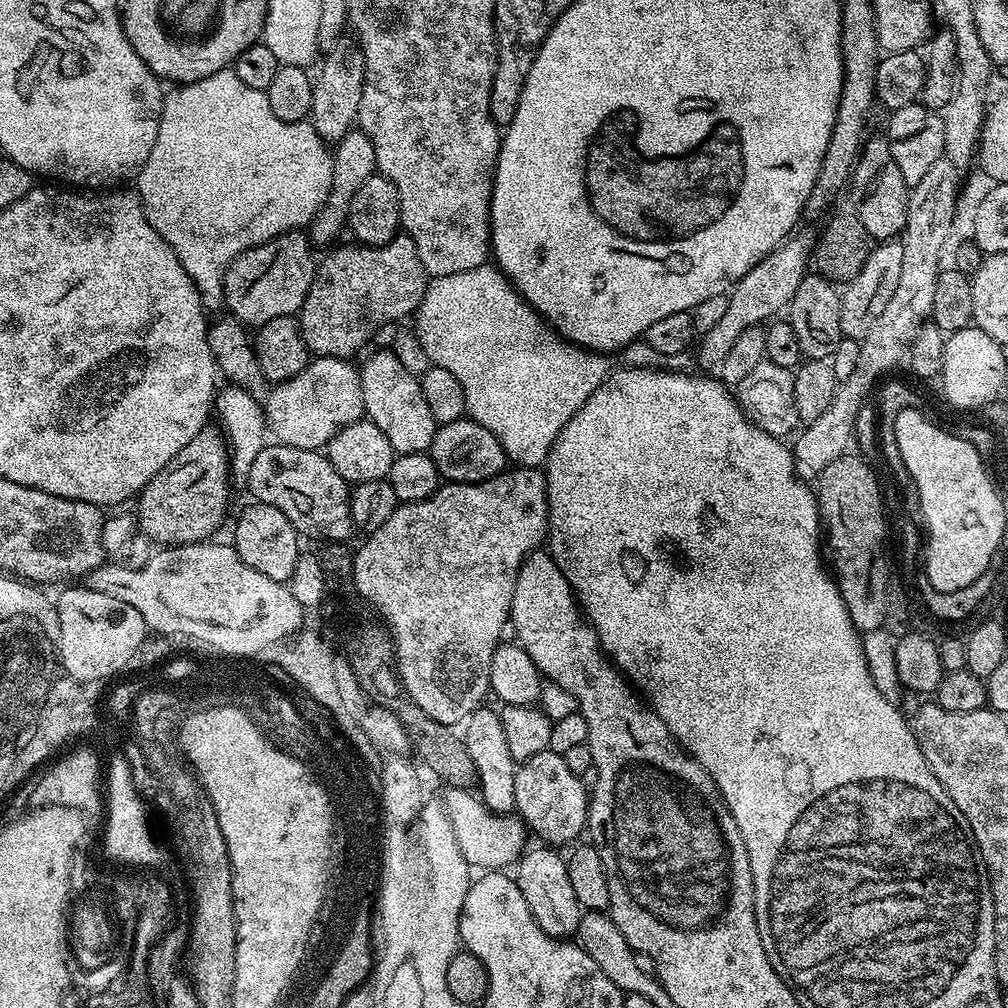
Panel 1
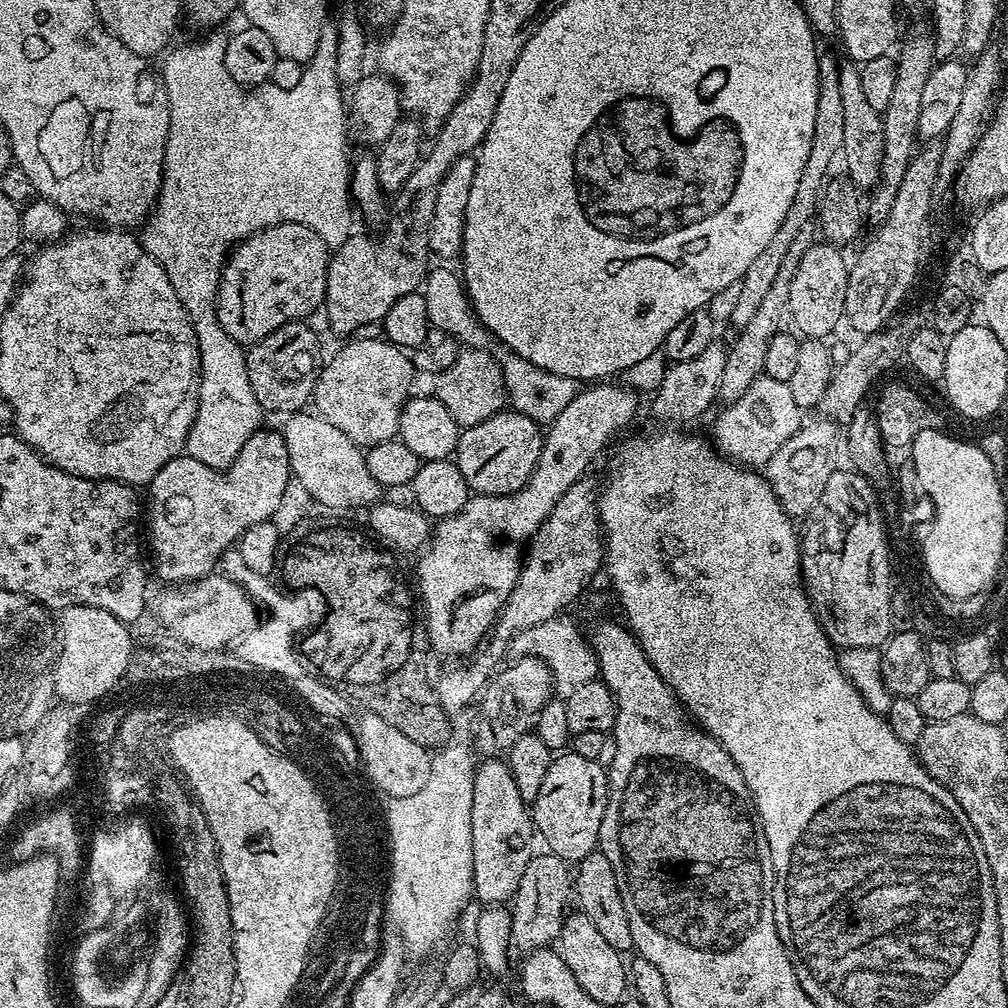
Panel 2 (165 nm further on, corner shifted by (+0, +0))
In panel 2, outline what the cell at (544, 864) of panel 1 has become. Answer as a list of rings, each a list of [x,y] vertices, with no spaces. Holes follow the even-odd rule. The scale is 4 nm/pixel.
[[[579,910],[573,912],[564,917],[560,935],[554,941],[555,951],[559,952],[562,962],[570,966],[570,974],[578,978],[578,986],[582,986],[582,990],[586,990],[594,1002],[605,1006],[619,1005],[626,996],[624,988],[626,992],[630,984],[625,957],[602,939],[602,934],[598,934],[597,928],[590,923],[590,918],[586,918]]]

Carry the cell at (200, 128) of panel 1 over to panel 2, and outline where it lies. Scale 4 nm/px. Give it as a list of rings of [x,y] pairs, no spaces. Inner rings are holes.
[[[209,32],[212,33],[205,40],[173,47],[163,57],[162,91],[168,95],[170,106],[164,177],[160,197],[156,199],[152,215],[144,221],[144,233],[139,233],[138,239],[146,254],[166,270],[170,286],[174,286],[182,310],[186,310],[200,355],[198,410],[184,443],[184,452],[198,462],[206,462],[206,466],[223,470],[232,465],[242,446],[262,428],[262,409],[258,398],[254,398],[254,386],[250,386],[245,349],[222,330],[216,314],[216,295],[225,260],[240,241],[275,224],[306,226],[314,230],[330,250],[342,246],[342,242],[353,235],[354,228],[350,207],[350,159],[344,153],[346,100],[340,97],[341,85],[332,84],[332,44],[318,44],[314,50],[316,60],[310,57],[303,65],[304,77],[291,90],[282,90],[270,82],[245,87],[226,74],[225,33]]]

